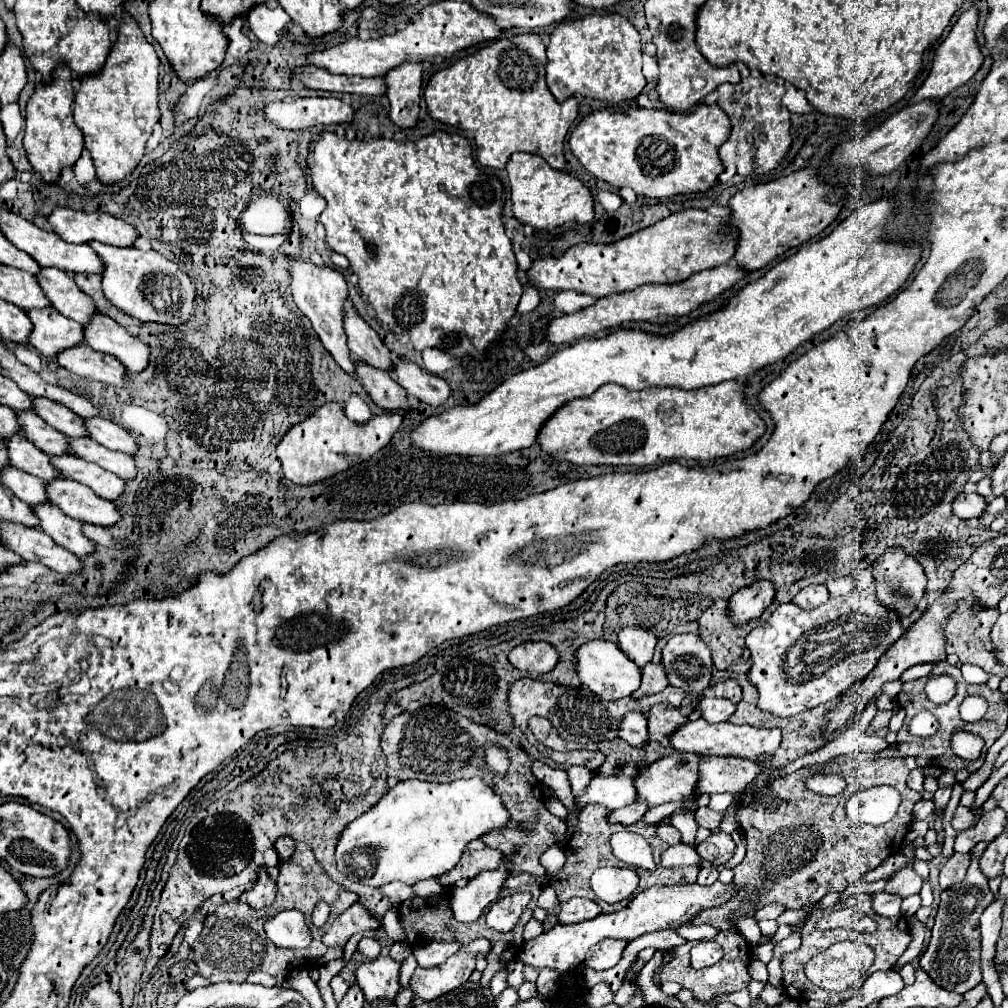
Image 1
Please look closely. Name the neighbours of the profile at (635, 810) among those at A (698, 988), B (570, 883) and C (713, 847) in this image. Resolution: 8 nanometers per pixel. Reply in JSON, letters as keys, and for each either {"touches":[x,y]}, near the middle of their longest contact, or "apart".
{"A":"apart","B":{"touches":[608,820]},"C":"apart"}

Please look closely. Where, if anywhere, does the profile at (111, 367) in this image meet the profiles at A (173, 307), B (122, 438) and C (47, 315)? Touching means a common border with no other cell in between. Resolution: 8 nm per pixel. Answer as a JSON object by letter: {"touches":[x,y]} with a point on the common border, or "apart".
{"A":"apart","B":"apart","C":{"touches":[66,348]}}

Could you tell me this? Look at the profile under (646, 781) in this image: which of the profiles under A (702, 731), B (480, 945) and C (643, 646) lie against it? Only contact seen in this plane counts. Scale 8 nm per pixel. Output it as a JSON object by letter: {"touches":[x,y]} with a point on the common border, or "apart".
{"A":{"touches":[688,752]},"B":"apart","C":"apart"}

